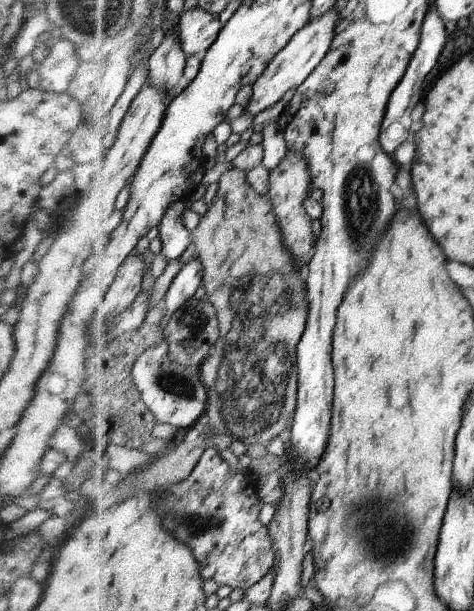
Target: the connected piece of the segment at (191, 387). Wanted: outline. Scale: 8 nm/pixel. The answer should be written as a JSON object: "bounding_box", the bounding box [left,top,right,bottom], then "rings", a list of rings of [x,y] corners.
{"bounding_box":[133,340,209,429],"rings":[[[167,340],[164,344],[155,346],[148,350],[147,353],[144,353],[134,365],[133,371],[136,384],[140,387],[141,395],[145,403],[151,408],[151,411],[156,414],[158,422],[166,422],[176,426],[176,428],[190,429],[197,422],[206,420],[206,412],[209,407],[209,390],[204,384],[201,367],[187,367],[172,360]]]}

